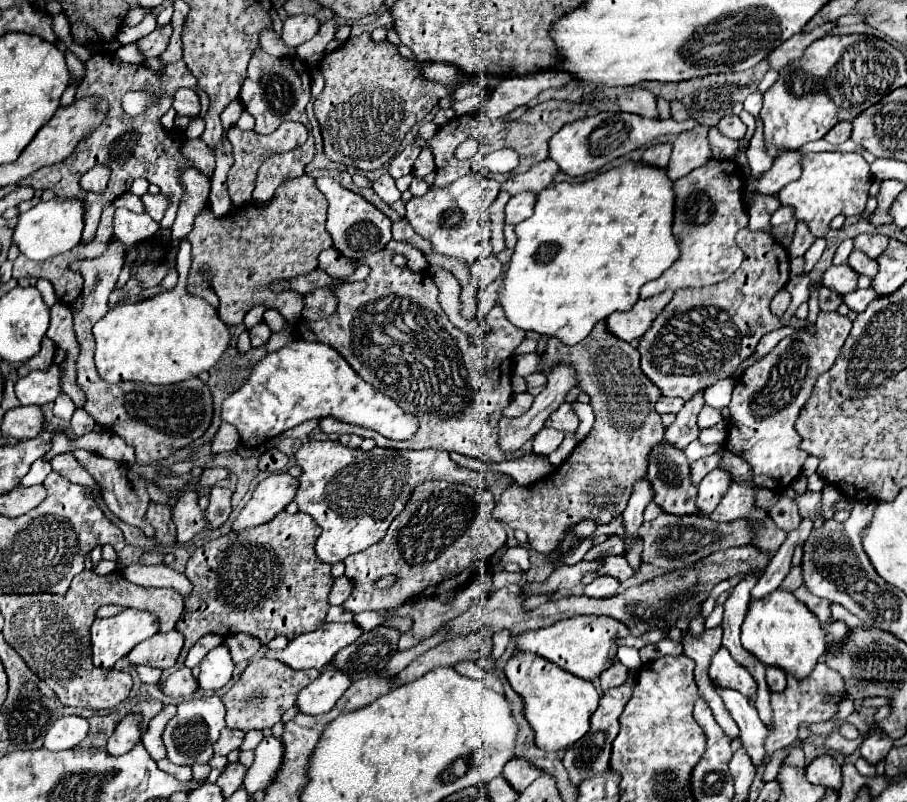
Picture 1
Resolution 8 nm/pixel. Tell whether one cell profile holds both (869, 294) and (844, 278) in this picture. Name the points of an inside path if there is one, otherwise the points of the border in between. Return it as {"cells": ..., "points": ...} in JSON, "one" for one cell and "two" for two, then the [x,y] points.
{"cells":"two","points":[[843,296],[848,295],[849,293],[852,293],[853,291],[856,291],[858,289]]}

